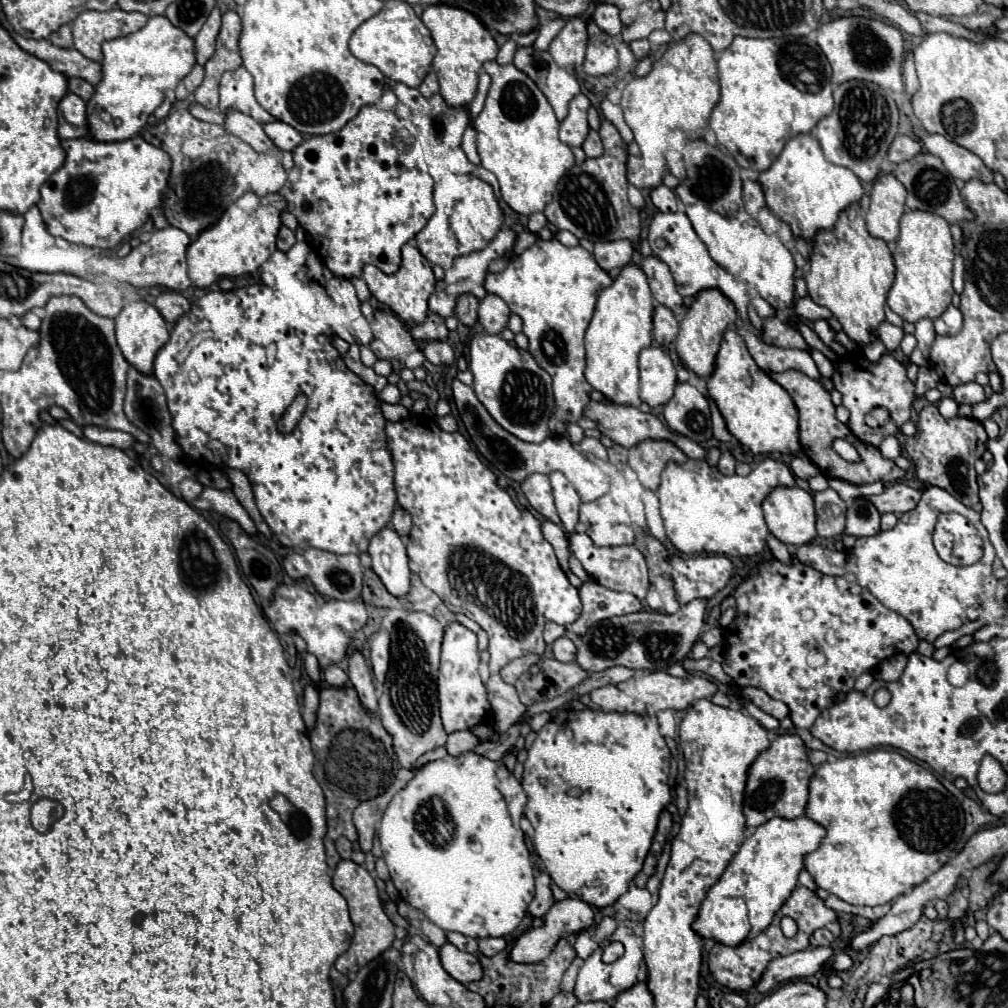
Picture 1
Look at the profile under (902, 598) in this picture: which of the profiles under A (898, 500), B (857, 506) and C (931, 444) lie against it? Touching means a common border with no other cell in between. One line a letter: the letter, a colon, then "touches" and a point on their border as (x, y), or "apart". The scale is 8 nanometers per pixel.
A: touches (915, 507)
B: touches (869, 535)
C: touches (953, 496)

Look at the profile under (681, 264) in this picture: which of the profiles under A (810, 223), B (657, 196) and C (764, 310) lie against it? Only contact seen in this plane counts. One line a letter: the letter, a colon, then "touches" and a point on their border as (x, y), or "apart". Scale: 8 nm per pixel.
A: apart
B: touches (668, 212)
C: touches (749, 296)

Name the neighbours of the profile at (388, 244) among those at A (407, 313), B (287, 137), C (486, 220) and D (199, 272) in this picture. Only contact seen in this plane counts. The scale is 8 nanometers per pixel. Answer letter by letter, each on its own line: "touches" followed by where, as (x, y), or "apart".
A: touches (381, 269)
B: touches (298, 145)
C: touches (434, 205)
D: touches (284, 199)

